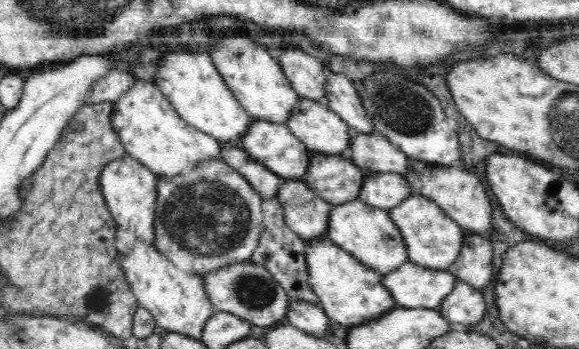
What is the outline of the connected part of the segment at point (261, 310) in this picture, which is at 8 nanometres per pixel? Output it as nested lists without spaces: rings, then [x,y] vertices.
[[[251,260],[231,263],[215,272],[203,275],[202,278],[206,295],[215,311],[236,315],[260,327],[272,327],[286,322],[290,305],[288,294],[264,266]]]

